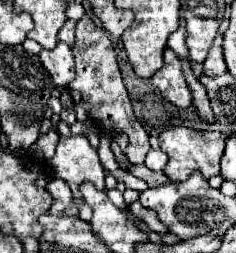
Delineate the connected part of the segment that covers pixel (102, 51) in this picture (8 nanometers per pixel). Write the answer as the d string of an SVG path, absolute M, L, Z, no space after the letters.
M83 16L77 26L75 26L75 46L73 46L73 56L75 56L75 80L67 84L67 90L73 98L75 104L83 106L89 114L89 118L105 132L125 132L129 136L129 146L127 146L127 160L133 164L141 164L149 152L149 134L141 126L141 122L133 114L131 98L129 92L123 84L121 70L117 66L117 54L115 48L105 34L105 30L97 28L89 16Z

